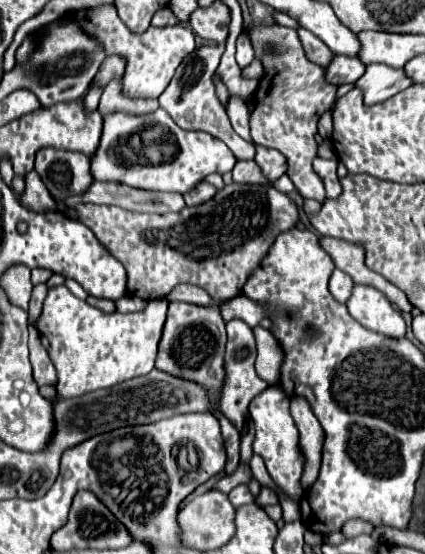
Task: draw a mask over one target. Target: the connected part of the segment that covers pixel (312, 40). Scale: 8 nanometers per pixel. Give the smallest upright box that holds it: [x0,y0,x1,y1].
[298,29,334,67]

